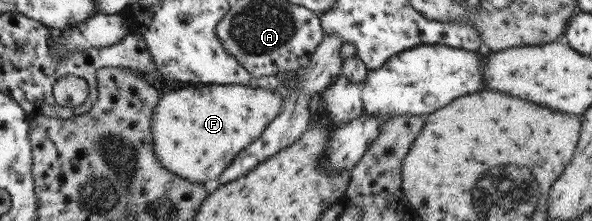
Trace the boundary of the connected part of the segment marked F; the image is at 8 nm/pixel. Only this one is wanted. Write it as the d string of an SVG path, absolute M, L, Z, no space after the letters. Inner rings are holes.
M193 84L160 95L156 111L151 115L151 129L149 129L153 138L153 152L163 168L189 182L208 184L211 191L215 187L217 176L223 172L225 166L229 165L245 146L257 139L265 126L280 113L283 98L269 89L239 84L203 84L199 87L191 85Z

